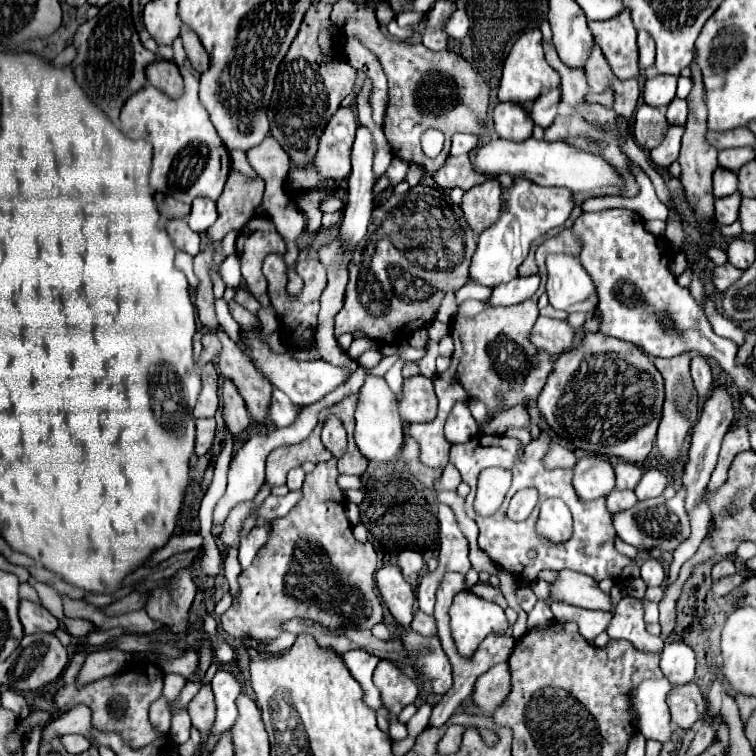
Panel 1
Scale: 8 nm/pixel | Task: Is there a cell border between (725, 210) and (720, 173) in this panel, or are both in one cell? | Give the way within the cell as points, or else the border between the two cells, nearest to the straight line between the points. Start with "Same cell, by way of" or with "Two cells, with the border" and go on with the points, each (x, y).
Two cells, with the border (715, 198), (727, 197), (728, 195), (732, 195), (732, 193), (738, 192)

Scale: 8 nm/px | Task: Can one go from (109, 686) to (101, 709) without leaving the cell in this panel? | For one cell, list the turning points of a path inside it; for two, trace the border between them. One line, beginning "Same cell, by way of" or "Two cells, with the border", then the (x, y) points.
Same cell, by way of (103, 698)

